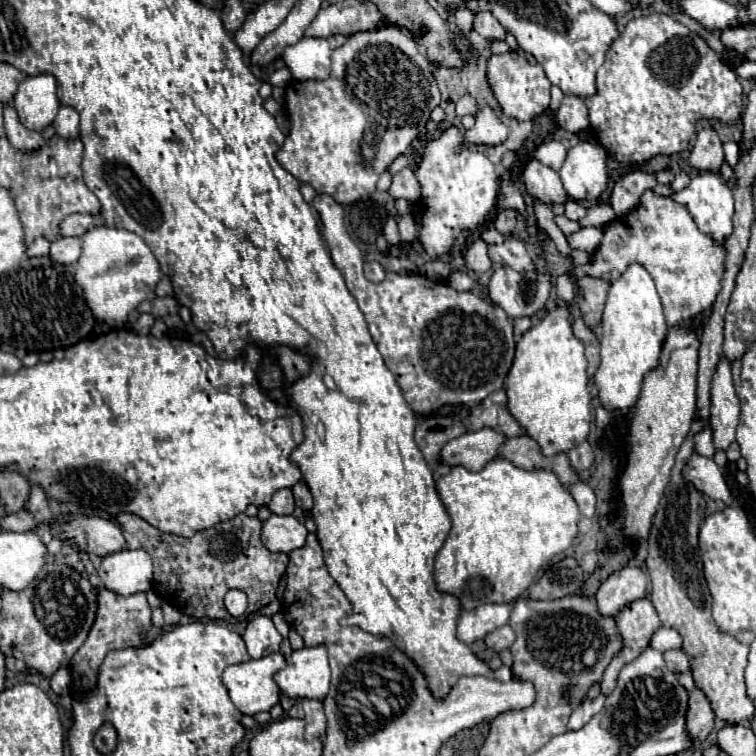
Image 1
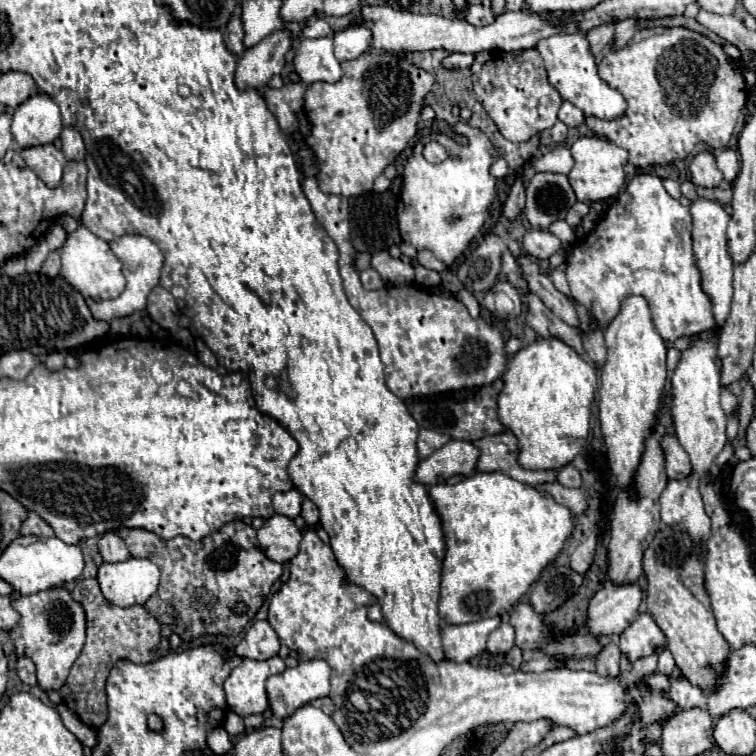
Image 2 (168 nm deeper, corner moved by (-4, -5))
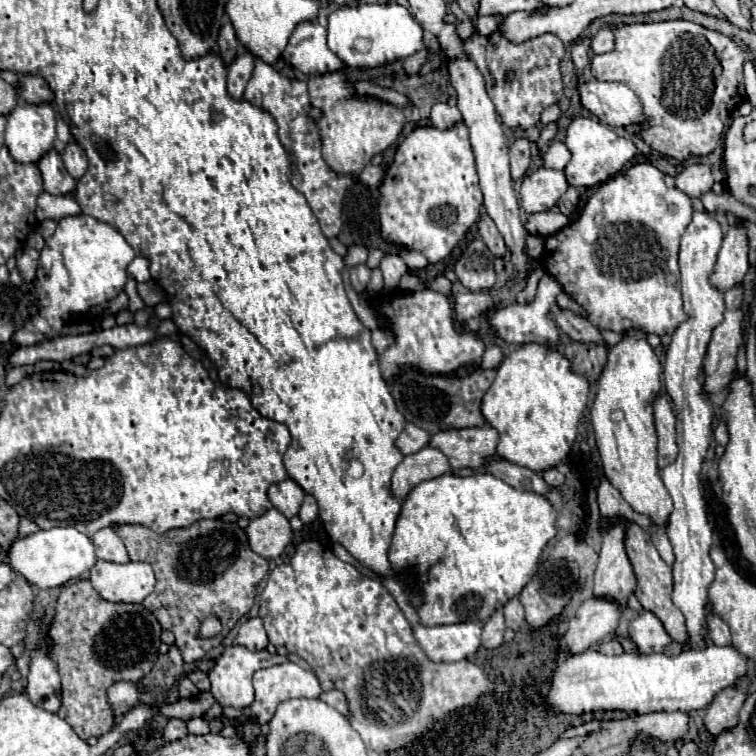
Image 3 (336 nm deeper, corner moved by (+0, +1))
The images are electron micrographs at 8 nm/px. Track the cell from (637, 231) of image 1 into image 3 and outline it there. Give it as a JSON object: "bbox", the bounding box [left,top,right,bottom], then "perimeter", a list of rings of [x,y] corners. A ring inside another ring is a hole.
{"bbox":[542,164,690,334],"perimeter":[[[636,164],[604,182],[576,222],[548,236],[542,264],[588,312],[594,326],[612,332],[642,328],[648,334],[672,334],[688,318],[680,292],[678,246],[690,220],[690,198],[678,188],[666,188],[656,166]],[[598,214],[602,222],[596,224]],[[562,268],[568,268],[568,274],[562,274]]]}

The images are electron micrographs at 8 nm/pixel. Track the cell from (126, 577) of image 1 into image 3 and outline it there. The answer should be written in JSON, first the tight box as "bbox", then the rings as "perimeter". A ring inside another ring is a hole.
{"bbox":[90,560,156,602],"perimeter":[[[98,560],[92,570],[90,570],[90,582],[94,590],[108,602],[142,602],[156,584],[154,570],[148,566],[148,562],[126,562],[126,564],[116,564],[108,560]]]}

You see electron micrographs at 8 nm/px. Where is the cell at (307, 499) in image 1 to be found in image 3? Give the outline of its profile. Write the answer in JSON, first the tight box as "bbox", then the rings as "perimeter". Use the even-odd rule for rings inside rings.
{"bbox":[298,494,318,524],"perimeter":[[[310,494],[304,496],[304,502],[302,502],[302,508],[300,508],[298,516],[300,516],[300,520],[302,520],[304,524],[310,524],[310,522],[318,516],[318,506],[316,506],[314,496],[310,496]]]}

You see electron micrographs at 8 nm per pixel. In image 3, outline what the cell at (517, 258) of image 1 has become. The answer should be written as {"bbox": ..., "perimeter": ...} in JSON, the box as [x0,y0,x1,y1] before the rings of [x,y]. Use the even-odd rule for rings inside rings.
{"bbox":[552,302,602,344],"perimeter":[[[556,302],[552,304],[552,314],[554,314],[554,318],[556,318],[558,328],[560,328],[570,340],[578,340],[578,342],[584,342],[584,344],[602,342],[602,336],[600,336],[598,328],[592,326],[586,318],[580,318],[580,316],[576,316],[576,314],[570,312],[570,310],[562,310]]]}

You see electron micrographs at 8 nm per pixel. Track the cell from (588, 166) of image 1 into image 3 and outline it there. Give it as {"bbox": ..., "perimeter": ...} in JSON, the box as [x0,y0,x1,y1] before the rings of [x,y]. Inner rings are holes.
{"bbox":[564,118,638,188],"perimeter":[[[574,118],[566,130],[566,146],[572,152],[572,160],[564,168],[564,174],[566,174],[568,184],[576,188],[578,186],[592,188],[606,182],[608,178],[616,176],[624,168],[624,164],[630,162],[638,152],[632,140],[600,124],[596,118]]]}

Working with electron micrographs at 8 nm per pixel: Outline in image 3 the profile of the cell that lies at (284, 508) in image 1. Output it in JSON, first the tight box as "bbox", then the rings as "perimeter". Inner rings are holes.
{"bbox":[268,480,304,518],"perimeter":[[[284,480],[278,484],[272,484],[268,488],[268,498],[274,504],[276,510],[280,510],[286,518],[292,518],[298,514],[302,498],[304,498],[304,490],[294,482],[294,480]]]}

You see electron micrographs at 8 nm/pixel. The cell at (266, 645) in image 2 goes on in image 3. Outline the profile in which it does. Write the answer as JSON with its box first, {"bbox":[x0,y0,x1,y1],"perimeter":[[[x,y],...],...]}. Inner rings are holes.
{"bbox":[236,618,268,650],"perimeter":[[[260,618],[246,620],[238,630],[236,642],[240,646],[246,646],[248,650],[264,650],[268,646],[268,636],[262,626],[262,620]]]}

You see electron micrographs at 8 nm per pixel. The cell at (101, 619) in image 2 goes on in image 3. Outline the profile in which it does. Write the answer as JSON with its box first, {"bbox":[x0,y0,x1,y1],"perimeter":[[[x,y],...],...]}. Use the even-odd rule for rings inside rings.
{"bbox":[50,578,162,738],"perimeter":[[[82,578],[72,584],[66,584],[60,592],[60,598],[56,602],[56,614],[50,628],[50,638],[56,642],[52,648],[52,658],[58,664],[58,672],[62,678],[62,706],[58,710],[58,716],[66,720],[72,730],[80,738],[90,736],[102,736],[114,728],[114,714],[110,704],[106,702],[106,688],[118,680],[130,680],[138,682],[142,680],[150,670],[152,664],[158,658],[158,646],[160,646],[160,632],[162,626],[154,618],[150,610],[146,610],[142,604],[114,604],[104,598],[92,588],[90,580]]]}

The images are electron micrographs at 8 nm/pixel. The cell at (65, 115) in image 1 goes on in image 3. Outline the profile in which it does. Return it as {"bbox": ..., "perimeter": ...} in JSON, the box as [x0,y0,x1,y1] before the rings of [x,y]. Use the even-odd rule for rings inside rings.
{"bbox":[62,142,88,180],"perimeter":[[[68,142],[68,146],[62,152],[62,160],[64,160],[64,166],[66,166],[68,174],[74,180],[78,180],[86,172],[86,168],[88,168],[86,154],[84,154],[84,150],[76,142]]]}

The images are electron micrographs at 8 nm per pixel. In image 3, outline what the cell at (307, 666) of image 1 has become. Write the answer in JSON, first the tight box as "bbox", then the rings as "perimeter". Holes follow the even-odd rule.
{"bbox":[246,662,322,726],"perimeter":[[[292,662],[258,670],[254,674],[254,690],[256,700],[246,714],[254,714],[262,726],[270,722],[276,706],[286,698],[318,698],[322,692],[316,674]]]}

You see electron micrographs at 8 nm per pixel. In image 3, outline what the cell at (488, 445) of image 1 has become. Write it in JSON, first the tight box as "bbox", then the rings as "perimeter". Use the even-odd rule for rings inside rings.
{"bbox":[392,446,450,500],"perimeter":[[[426,446],[424,450],[416,454],[404,456],[404,460],[396,466],[394,476],[392,476],[392,494],[398,500],[404,500],[408,492],[420,482],[438,478],[448,472],[450,472],[450,462],[444,456],[444,452],[432,446]]]}

